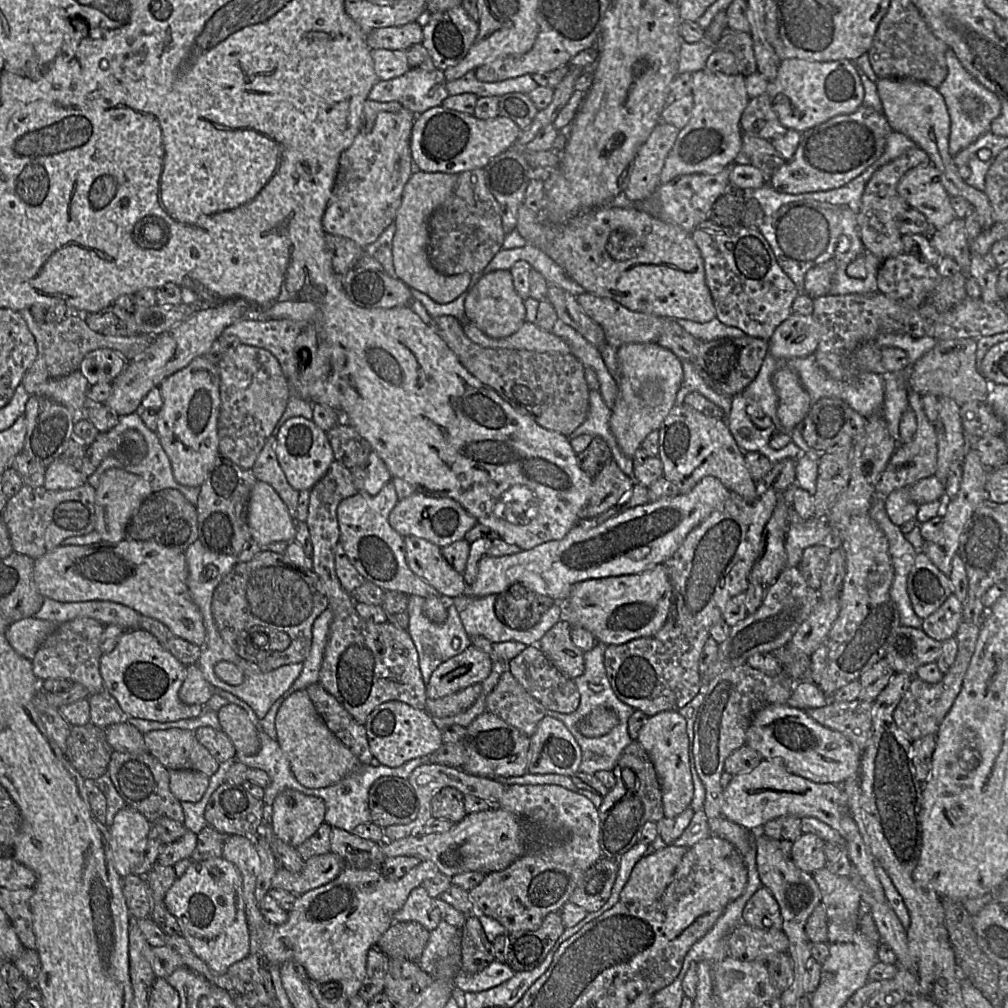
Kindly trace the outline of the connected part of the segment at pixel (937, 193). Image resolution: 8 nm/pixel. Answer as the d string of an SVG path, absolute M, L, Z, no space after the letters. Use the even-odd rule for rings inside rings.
M930 162L909 169L900 179L897 191L909 208L918 210L926 217L930 228L939 229L957 218L943 185L941 172Z

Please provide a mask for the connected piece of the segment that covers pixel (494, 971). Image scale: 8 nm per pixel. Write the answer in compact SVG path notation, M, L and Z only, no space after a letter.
M493 961L481 972L469 974L460 969L452 978L454 989L481 992L498 986L515 974L507 964Z

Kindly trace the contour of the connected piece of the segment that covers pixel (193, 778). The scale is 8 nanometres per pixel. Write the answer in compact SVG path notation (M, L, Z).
M171 770L170 790L180 801L198 802L208 788L209 777L196 770Z

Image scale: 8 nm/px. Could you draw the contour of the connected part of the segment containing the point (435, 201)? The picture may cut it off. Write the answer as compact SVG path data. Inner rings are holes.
M415 170L404 186L401 204L394 219L396 231L392 241L392 256L396 277L409 288L420 291L441 304L458 298L467 290L472 278L472 274L467 272L458 275L438 273L428 256L430 218L451 196L457 179L458 174Z

